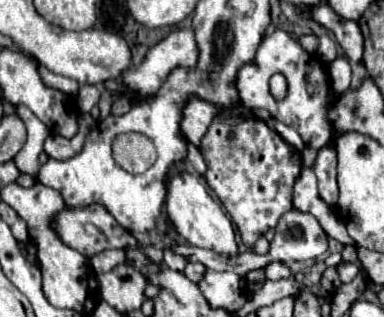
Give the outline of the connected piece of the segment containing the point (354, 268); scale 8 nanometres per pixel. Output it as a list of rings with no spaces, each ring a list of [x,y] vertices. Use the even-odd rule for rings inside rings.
[[[359,259],[356,260],[356,263],[340,262],[337,269],[341,282],[351,282],[354,277],[356,277],[356,273],[359,273],[361,268],[362,264],[360,263]]]

